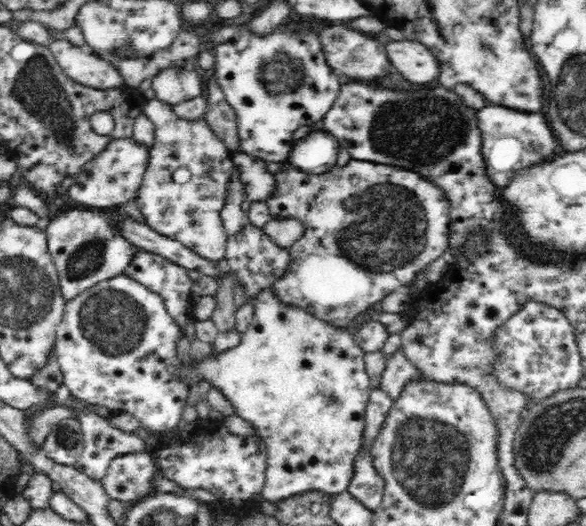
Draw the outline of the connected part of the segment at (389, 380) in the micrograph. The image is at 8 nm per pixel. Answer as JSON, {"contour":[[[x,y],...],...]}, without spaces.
{"contour":[[[401,350],[388,358],[379,388],[386,392],[393,400],[397,400],[407,384],[415,380],[427,380],[422,368],[409,362]]]}

